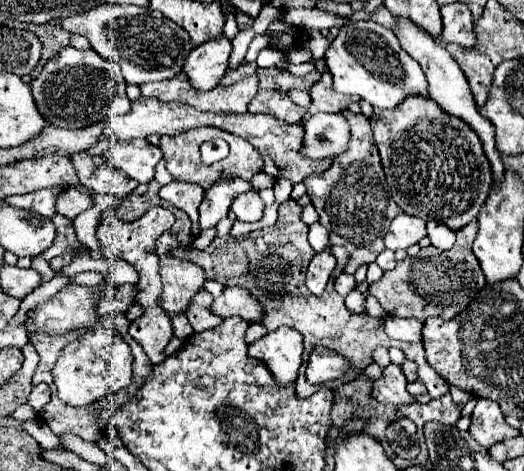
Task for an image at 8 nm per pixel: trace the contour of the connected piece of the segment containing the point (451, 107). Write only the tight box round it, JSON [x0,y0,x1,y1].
[394,19,504,183]

